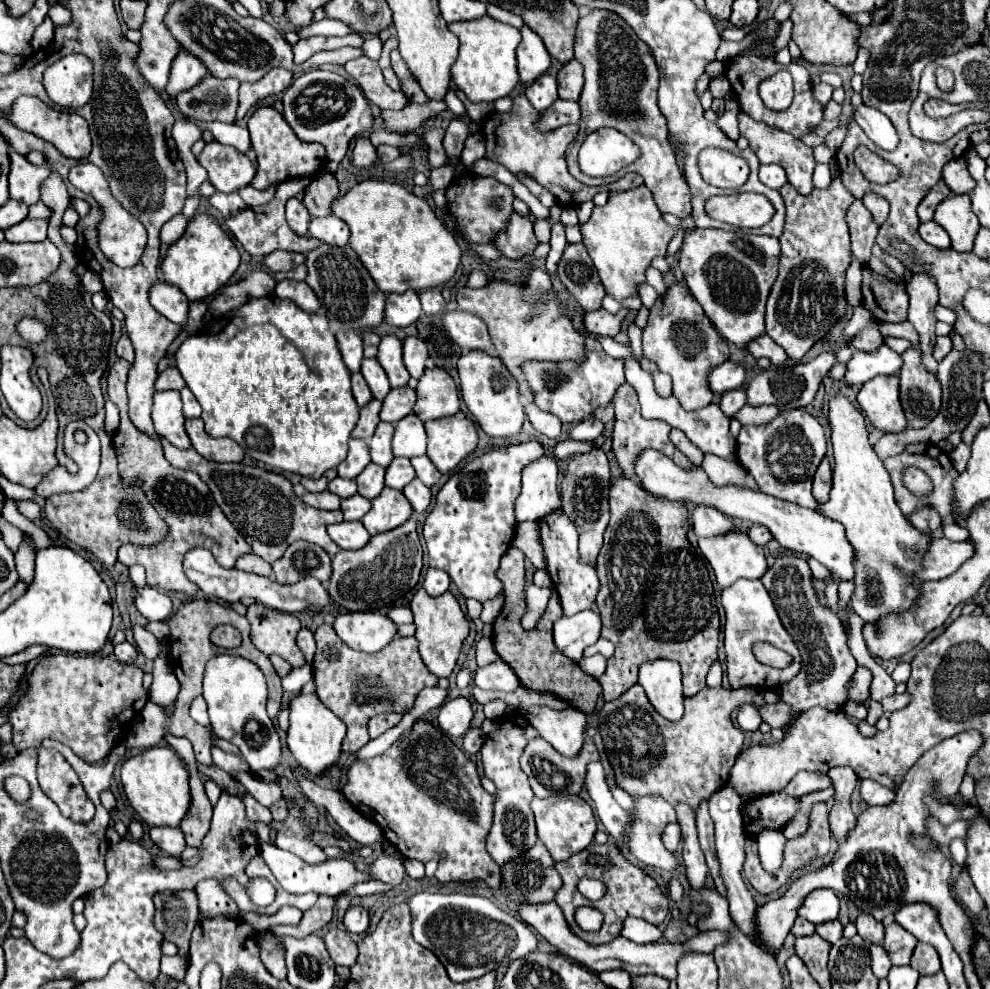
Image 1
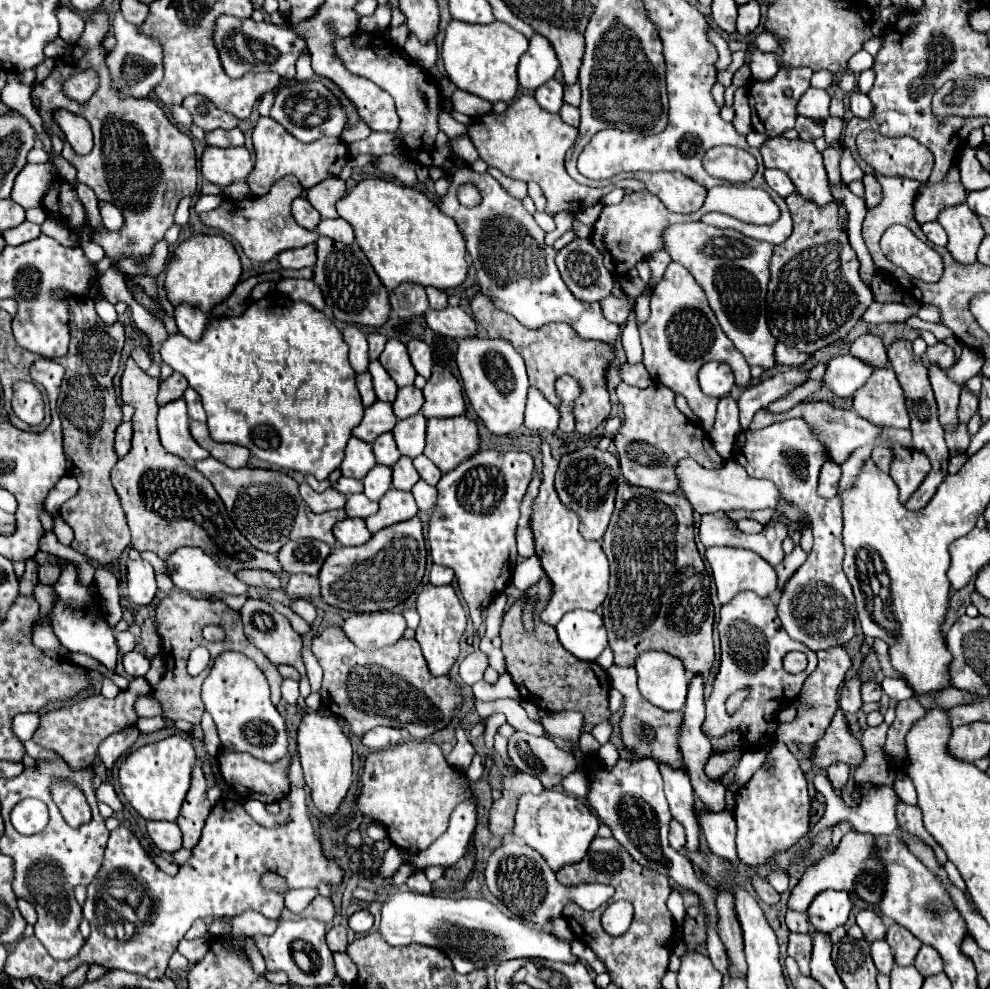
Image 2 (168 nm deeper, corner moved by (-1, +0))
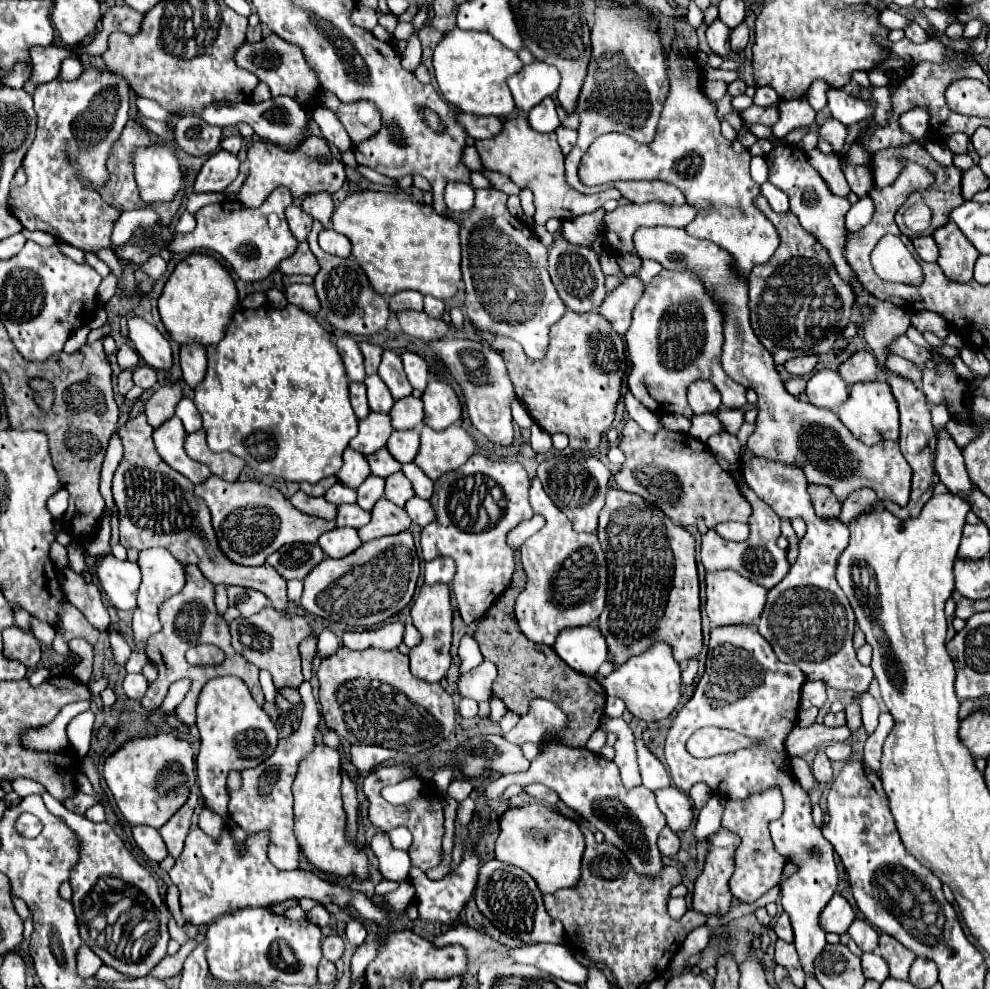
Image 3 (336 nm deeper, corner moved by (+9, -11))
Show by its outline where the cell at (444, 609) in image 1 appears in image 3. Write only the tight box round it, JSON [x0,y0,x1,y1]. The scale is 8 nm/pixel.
[408,585,452,681]

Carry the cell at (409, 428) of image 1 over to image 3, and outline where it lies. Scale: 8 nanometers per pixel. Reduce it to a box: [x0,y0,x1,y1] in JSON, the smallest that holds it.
[386,429,420,463]

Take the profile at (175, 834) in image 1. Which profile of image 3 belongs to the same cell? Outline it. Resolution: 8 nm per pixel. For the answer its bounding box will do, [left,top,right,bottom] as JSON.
[132,825,168,861]

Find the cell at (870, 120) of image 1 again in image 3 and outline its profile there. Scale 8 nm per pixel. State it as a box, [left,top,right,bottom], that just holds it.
[828,89,874,127]

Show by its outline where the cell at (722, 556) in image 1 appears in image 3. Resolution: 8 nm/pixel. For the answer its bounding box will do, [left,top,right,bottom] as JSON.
[706,569,766,627]

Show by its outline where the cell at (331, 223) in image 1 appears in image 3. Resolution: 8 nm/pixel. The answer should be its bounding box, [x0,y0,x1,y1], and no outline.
[318,229,350,257]

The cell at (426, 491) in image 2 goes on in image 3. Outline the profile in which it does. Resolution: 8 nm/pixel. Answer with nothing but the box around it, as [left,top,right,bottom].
[404,495,434,527]

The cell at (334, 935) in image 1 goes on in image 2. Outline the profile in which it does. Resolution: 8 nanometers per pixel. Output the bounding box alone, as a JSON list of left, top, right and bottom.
[326,926,348,952]

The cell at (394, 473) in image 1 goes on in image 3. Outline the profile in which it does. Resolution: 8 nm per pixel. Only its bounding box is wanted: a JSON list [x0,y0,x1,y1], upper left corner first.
[386,471,414,507]

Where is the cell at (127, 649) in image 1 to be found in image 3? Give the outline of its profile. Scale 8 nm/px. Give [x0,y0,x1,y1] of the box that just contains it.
[122,673,148,701]

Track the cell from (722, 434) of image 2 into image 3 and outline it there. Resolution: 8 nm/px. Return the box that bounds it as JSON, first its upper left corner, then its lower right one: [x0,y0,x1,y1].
[690,413,724,443]

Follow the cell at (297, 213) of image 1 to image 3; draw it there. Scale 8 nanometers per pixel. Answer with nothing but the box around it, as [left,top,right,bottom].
[286,205,314,243]

